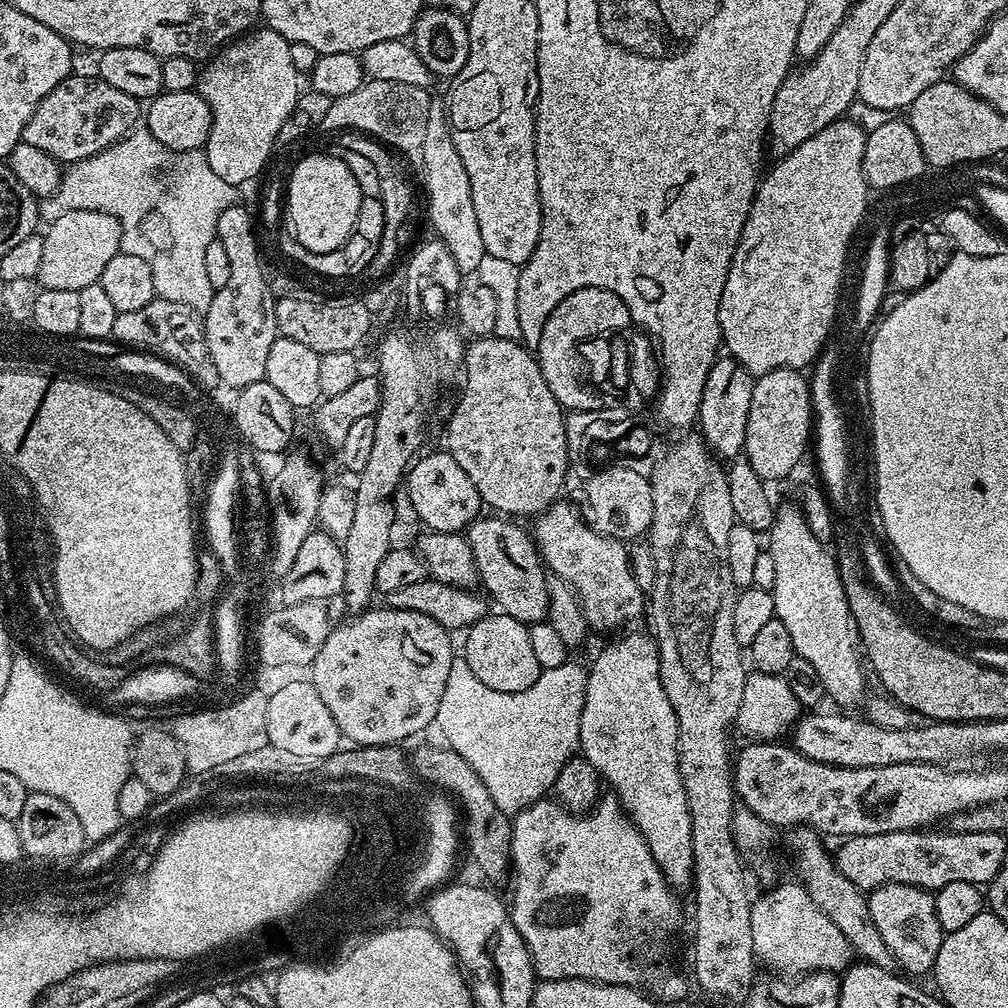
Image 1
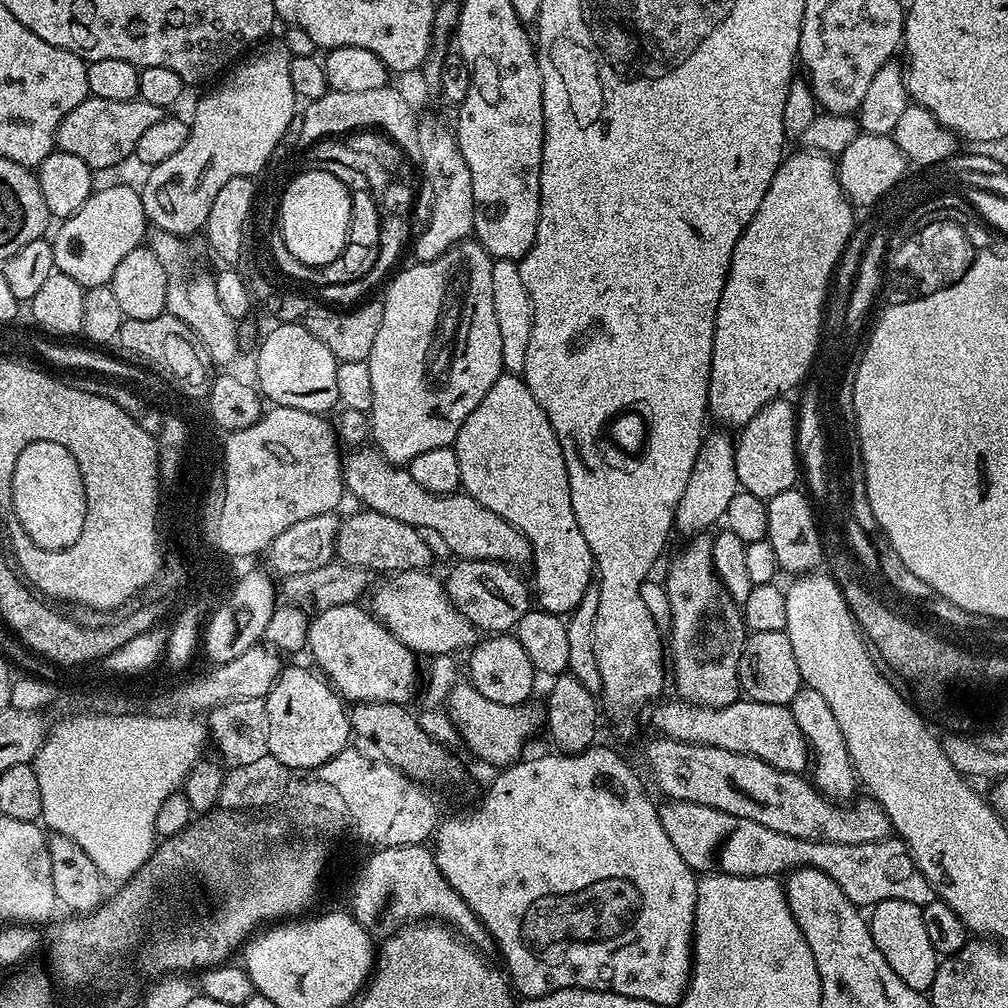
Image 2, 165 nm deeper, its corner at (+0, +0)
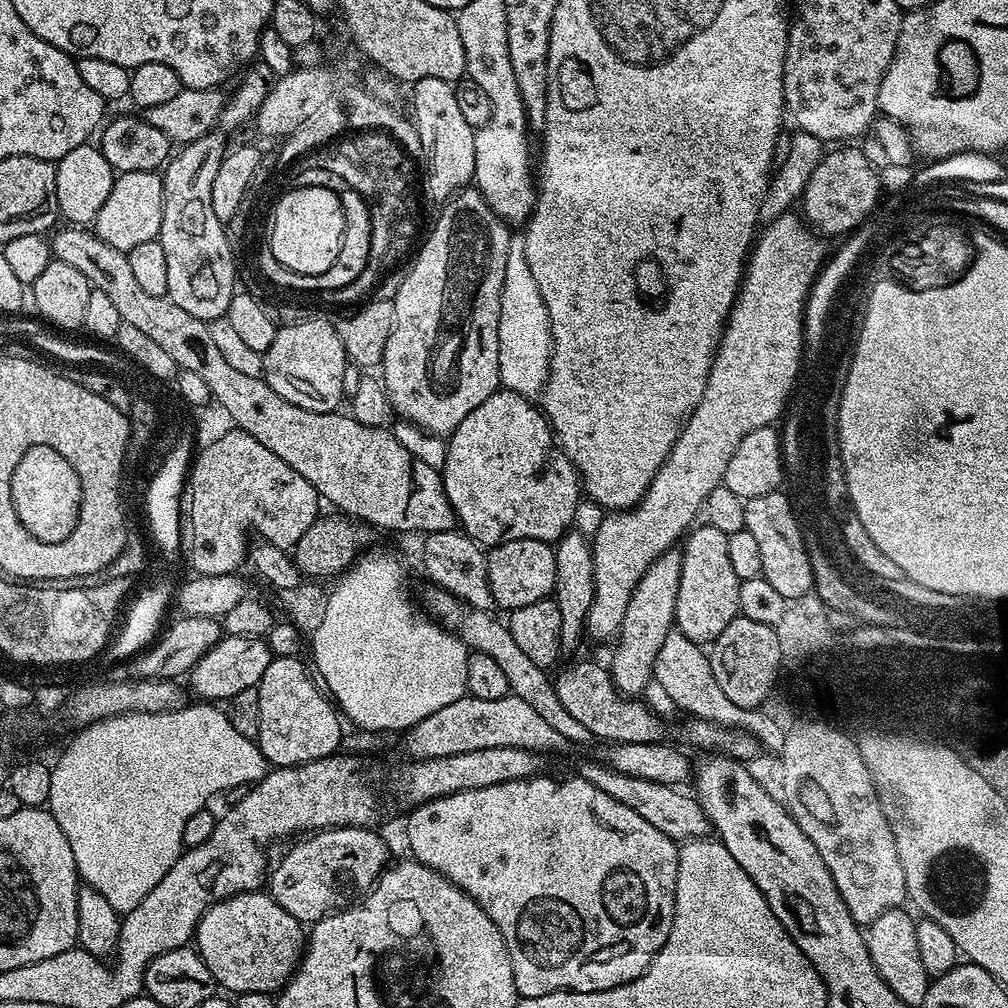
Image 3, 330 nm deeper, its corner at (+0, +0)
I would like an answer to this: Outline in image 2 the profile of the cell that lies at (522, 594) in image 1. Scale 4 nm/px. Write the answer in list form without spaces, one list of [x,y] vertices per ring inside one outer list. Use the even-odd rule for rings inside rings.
[[[361,446],[343,457],[344,487],[361,500],[365,509],[398,518],[415,528],[430,526],[438,530],[449,546],[453,557],[462,560],[496,560],[505,566],[527,565],[532,559],[532,547],[525,536],[506,518],[486,510],[482,502],[467,494],[439,496],[422,490],[414,478],[410,478],[407,467],[391,464],[375,446]]]

